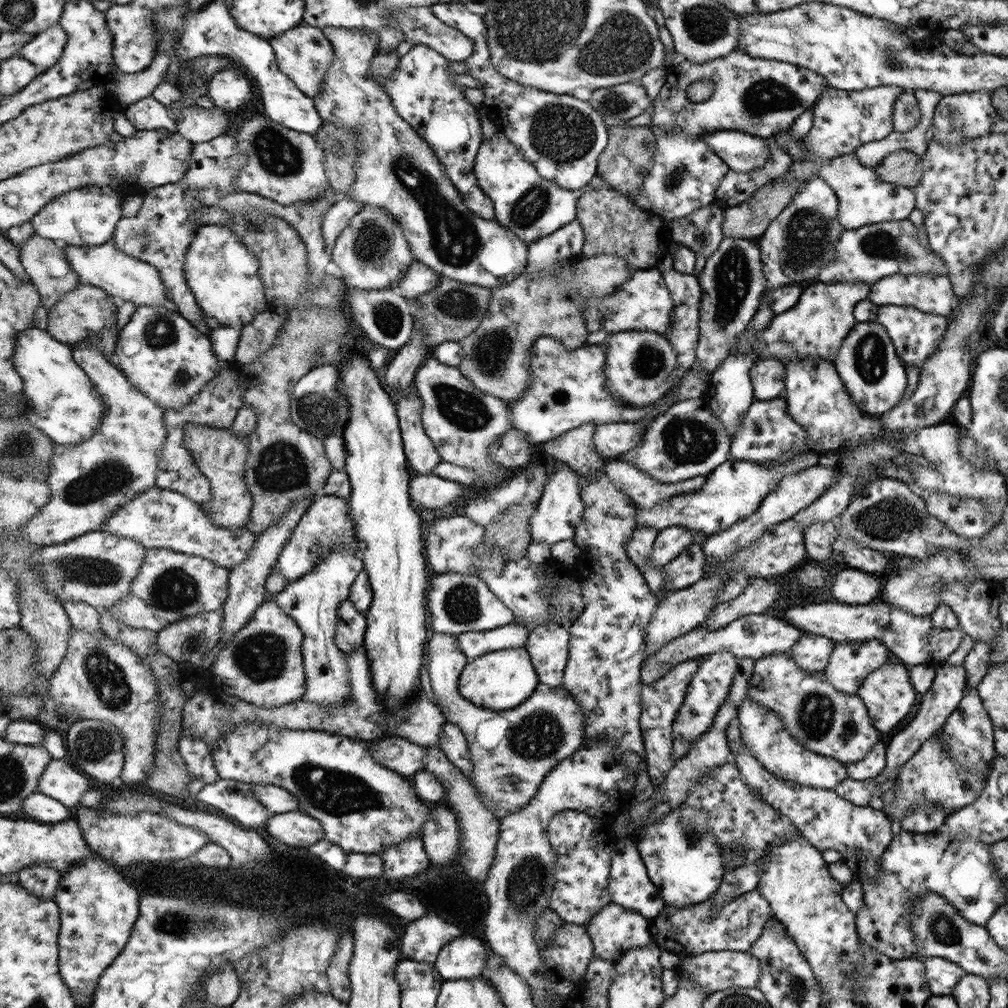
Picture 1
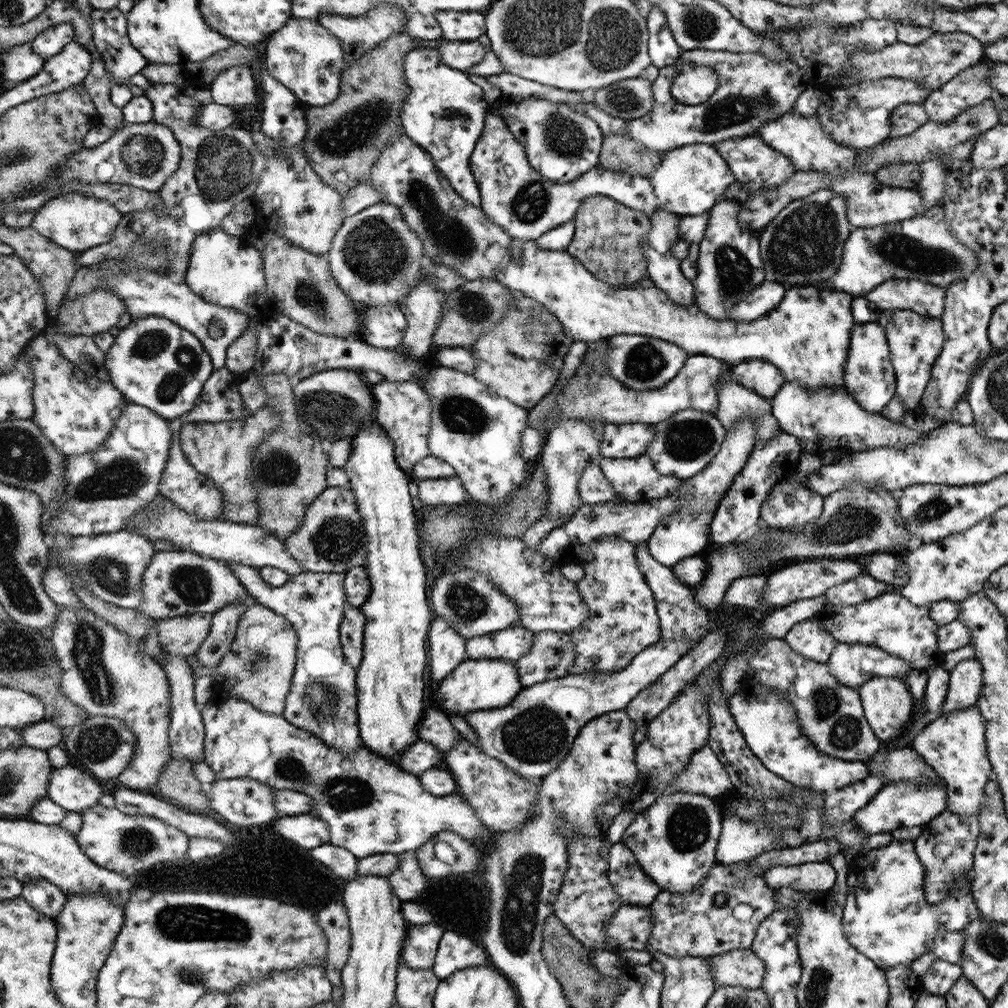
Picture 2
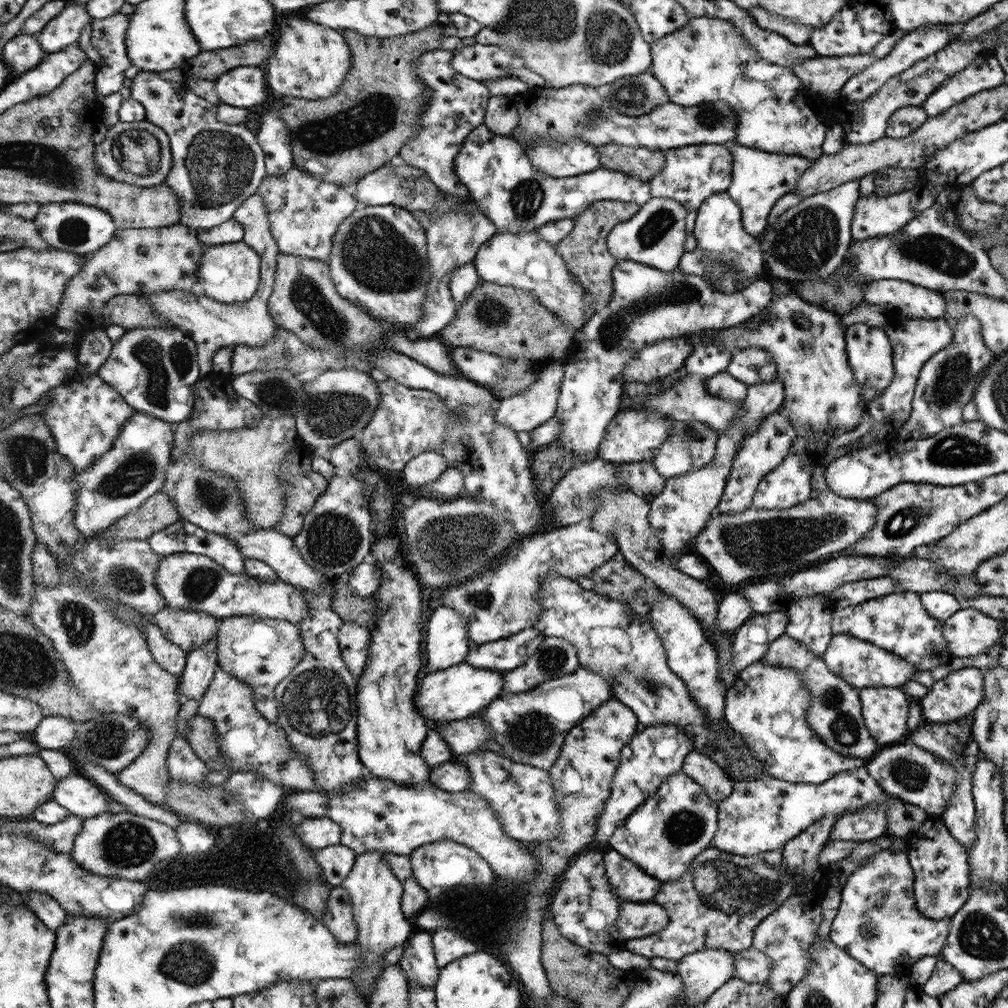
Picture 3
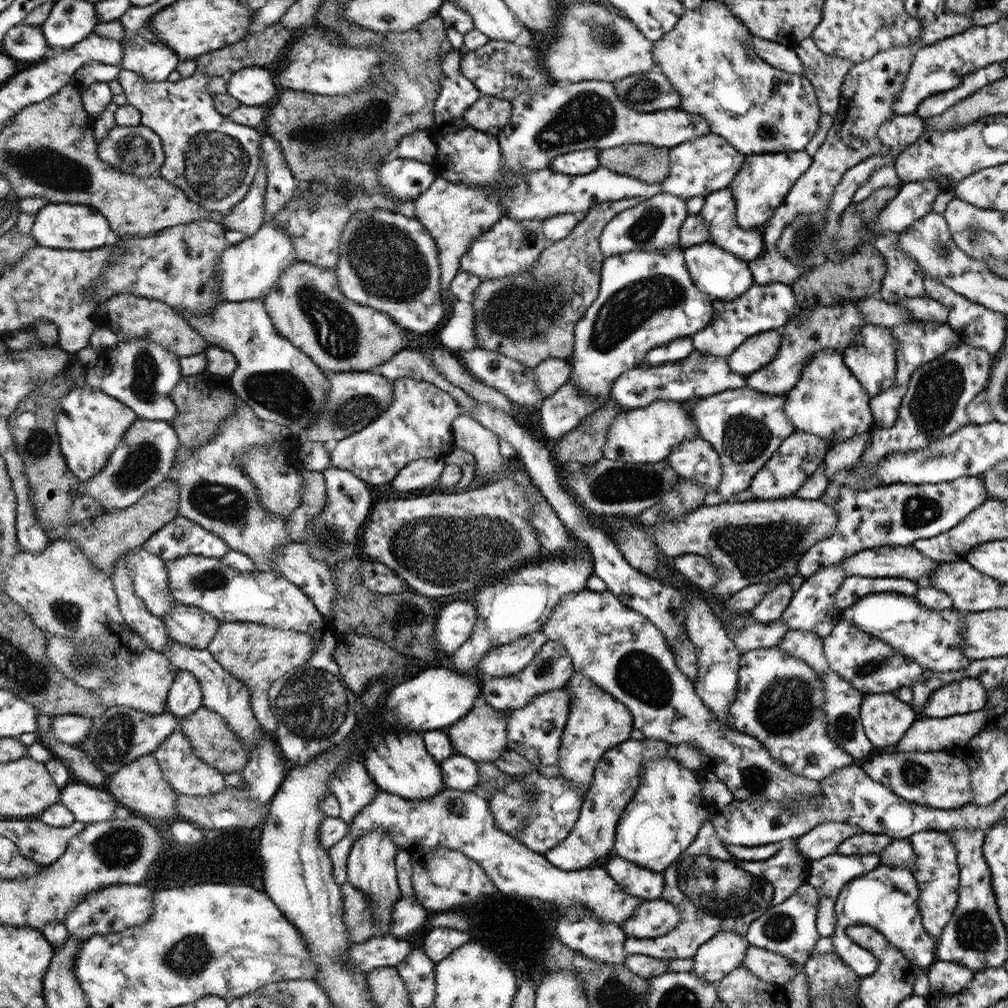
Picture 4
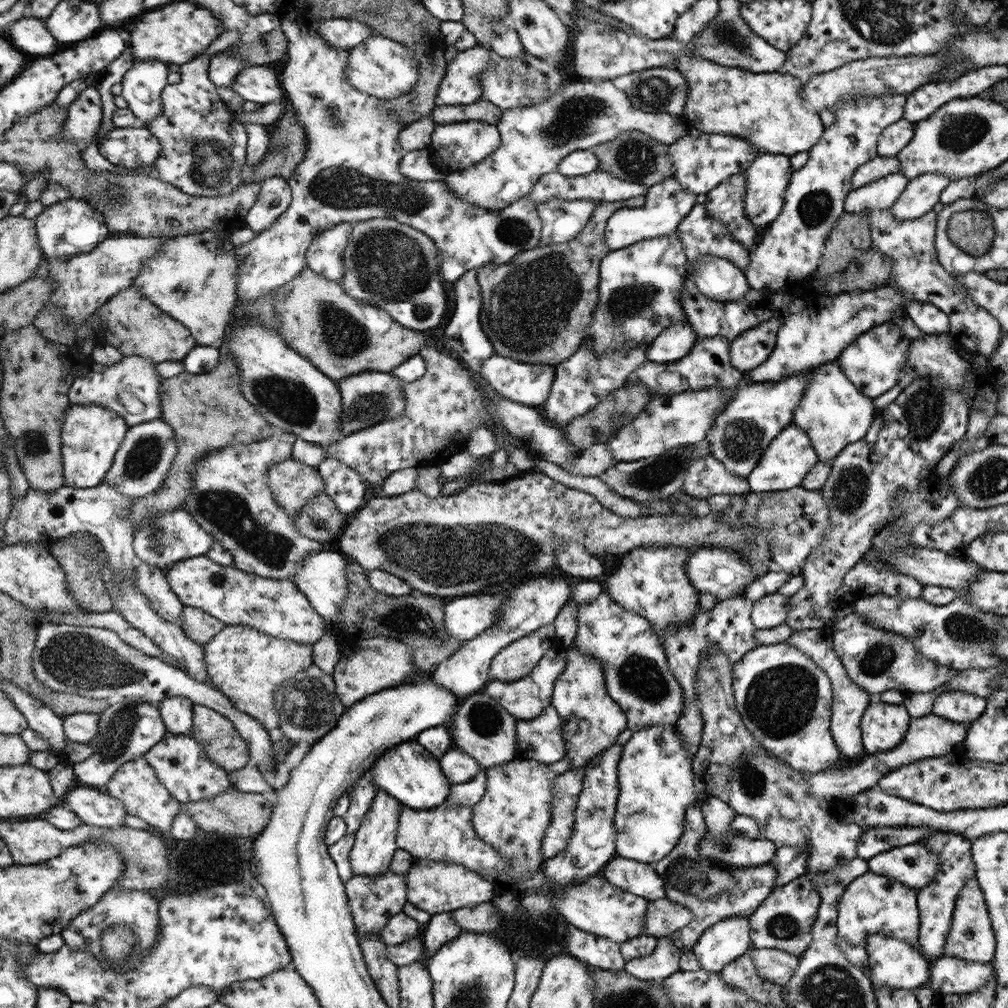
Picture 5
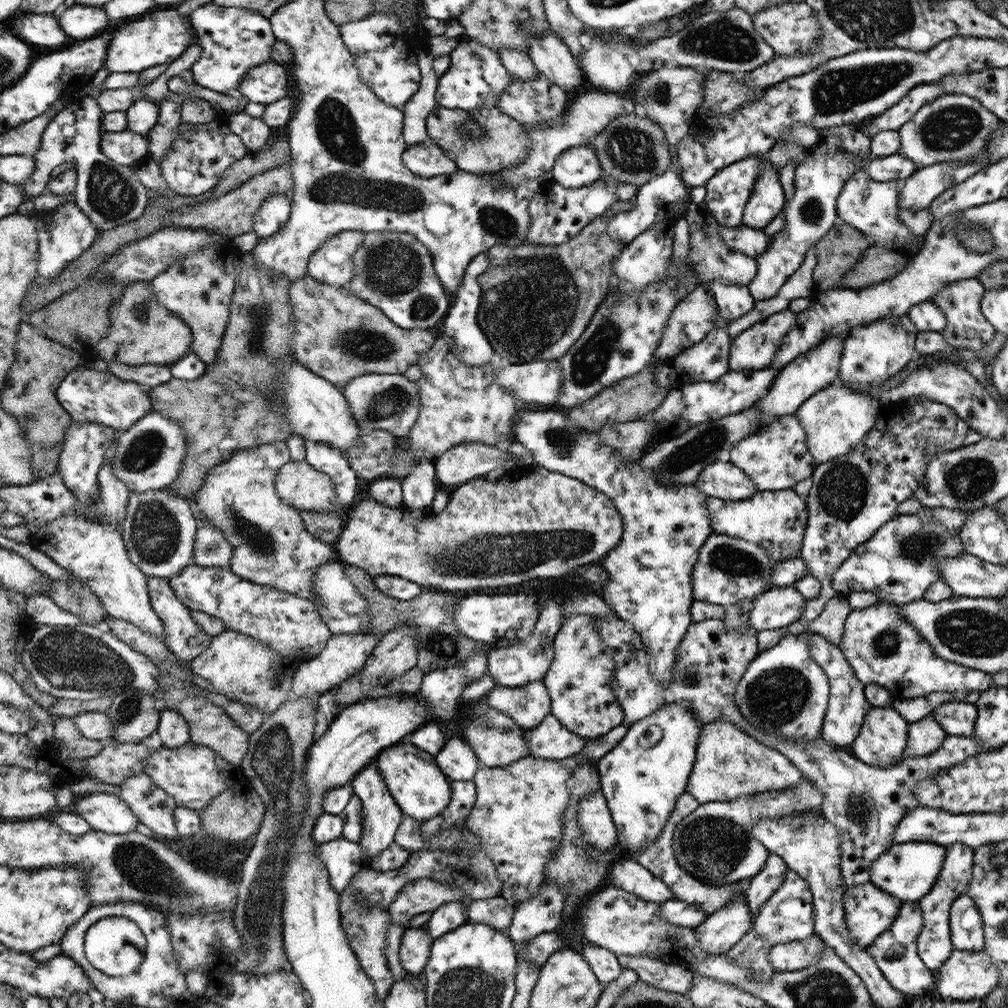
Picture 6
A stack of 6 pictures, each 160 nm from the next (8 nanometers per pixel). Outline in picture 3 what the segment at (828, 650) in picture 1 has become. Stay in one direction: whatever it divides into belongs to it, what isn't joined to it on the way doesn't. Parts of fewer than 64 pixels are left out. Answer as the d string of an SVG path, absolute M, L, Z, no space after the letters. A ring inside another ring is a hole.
M822 592L792 600L788 612L788 624L785 634L805 644L818 656L828 650L828 643L833 638L831 623L834 611L825 605L828 594Z

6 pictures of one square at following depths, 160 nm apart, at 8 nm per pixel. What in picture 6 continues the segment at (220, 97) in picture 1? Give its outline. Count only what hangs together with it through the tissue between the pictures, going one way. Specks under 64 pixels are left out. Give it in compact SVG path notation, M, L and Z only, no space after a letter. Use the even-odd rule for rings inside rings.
M268 60L251 68L235 92L248 97L249 102L264 105L276 102L288 94L288 70Z

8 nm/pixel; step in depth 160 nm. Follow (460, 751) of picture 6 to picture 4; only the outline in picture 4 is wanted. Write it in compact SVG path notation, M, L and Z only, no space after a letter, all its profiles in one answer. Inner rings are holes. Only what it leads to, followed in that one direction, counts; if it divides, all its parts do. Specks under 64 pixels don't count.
M452 754L443 760L442 765L448 789L472 791L479 784L479 766L471 758Z

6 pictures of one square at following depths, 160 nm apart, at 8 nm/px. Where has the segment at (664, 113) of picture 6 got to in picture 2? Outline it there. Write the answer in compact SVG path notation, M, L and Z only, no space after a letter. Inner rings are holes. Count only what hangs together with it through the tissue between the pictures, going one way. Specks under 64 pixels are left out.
M645 77L619 80L590 94L598 108L614 118L636 120L653 110L653 82Z

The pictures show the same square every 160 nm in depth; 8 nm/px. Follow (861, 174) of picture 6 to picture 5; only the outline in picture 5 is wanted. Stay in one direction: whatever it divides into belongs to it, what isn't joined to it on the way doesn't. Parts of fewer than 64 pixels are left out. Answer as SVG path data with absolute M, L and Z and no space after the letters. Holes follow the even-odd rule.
M900 173L888 175L880 180L851 190L846 196L844 210L854 213L867 212L872 248L882 252L892 261L888 285L898 287L910 301L930 302L949 318L949 334L964 349L974 354L991 355L1001 341L1004 331L994 316L980 306L976 306L966 289L938 265L936 255L935 228L937 214L932 210L916 220L897 219L891 211L900 188L909 179Z

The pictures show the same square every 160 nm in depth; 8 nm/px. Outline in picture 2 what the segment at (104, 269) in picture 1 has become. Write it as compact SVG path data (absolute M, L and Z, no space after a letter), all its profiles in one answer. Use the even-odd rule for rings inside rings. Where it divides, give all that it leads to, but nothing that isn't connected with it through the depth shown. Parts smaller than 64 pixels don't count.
M112 263L104 271L101 270L101 275L107 282L106 290L112 291L123 300L133 320L152 315L175 321L176 324L195 333L202 340L203 347L211 356L215 369L226 366L226 354L229 347L254 321L250 321L235 308L224 308L212 301L205 301L188 286L186 281L179 282L166 274L162 275L153 270L145 270L145 268L121 270L121 267L122 264Z

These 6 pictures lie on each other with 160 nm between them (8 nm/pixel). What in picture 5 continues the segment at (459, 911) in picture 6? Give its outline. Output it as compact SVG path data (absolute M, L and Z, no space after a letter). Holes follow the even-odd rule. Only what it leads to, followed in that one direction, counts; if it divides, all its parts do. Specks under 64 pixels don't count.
M451 912L431 915L427 924L423 938L426 957L431 957L440 947L454 940L463 931L460 924L453 919Z

